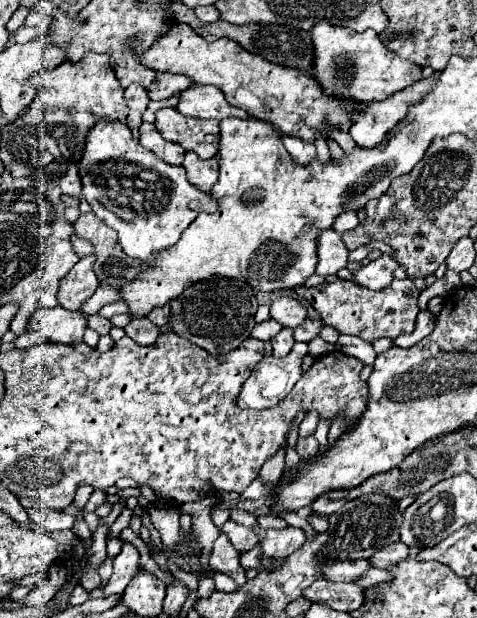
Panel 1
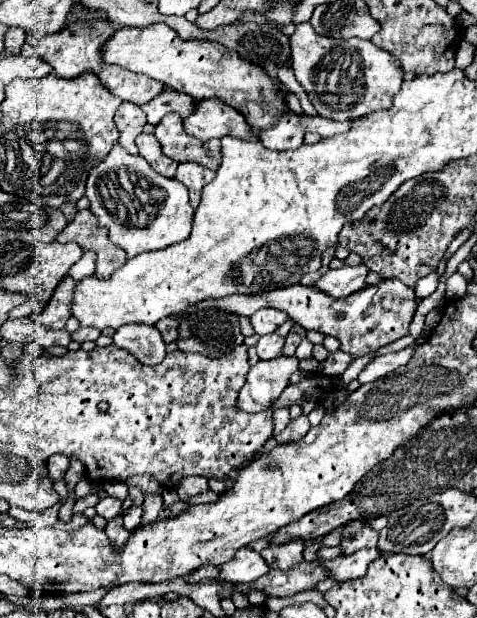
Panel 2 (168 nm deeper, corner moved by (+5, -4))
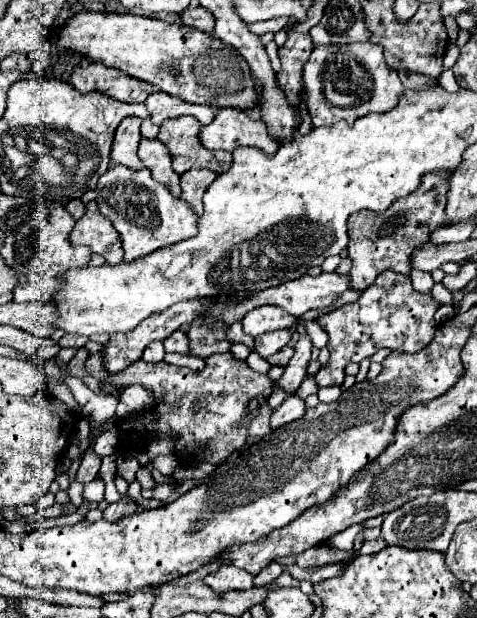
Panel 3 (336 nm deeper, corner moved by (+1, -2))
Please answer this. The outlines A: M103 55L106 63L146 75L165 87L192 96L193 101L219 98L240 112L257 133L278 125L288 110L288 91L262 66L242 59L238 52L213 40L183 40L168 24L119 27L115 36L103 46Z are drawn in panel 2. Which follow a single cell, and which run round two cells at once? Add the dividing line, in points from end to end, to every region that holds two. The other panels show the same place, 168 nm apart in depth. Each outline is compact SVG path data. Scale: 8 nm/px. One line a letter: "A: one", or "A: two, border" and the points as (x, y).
A: one

